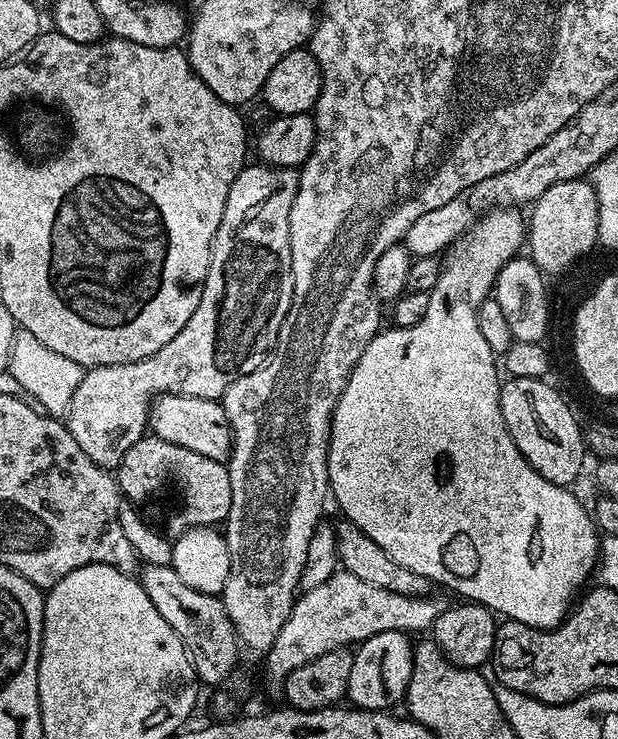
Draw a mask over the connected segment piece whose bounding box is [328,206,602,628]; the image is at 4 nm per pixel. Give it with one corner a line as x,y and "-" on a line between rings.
496,206
469,224
467,230
446,249
434,286
428,293
430,307
426,309
422,322
414,322
414,326
409,328
385,327
379,333
378,342
366,346
362,358
358,358
354,370
348,376
346,386
338,398
338,406
332,415
328,443
328,487
334,504
336,500
337,506
344,511
343,519
358,526
362,534
374,538
374,542
378,542
378,546
382,546
382,550
386,550
386,554
390,554
390,558
398,562
398,566
406,566
406,570
422,574
427,580
431,580
433,585
445,584
460,595
457,597
474,604
483,604
501,617
517,620
531,628
557,628
569,615
578,593
589,583
588,575
597,571
602,540
591,511
580,505
579,498
572,490
562,484
546,482
546,478
542,478
542,474
538,474
538,470
534,470
530,462
522,458
522,450
514,446
514,438
510,438
506,430
506,422
500,409
502,376
498,371
498,356
490,350
490,346
486,346
486,338
482,338
482,330
478,330
476,317
480,303
493,295
502,266
516,259
525,247
526,216
520,212
523,211
516,206

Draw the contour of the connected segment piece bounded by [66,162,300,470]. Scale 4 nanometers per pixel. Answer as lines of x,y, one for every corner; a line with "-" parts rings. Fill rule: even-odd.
263,162
255,163
249,163
244,167
238,174
238,178
234,178
234,186
230,186
230,194
226,198
226,210
222,210
222,222
218,222
218,230
214,234
210,270
206,274
206,282
202,286
202,298
198,302
198,310
194,310
194,314
190,314
190,322
186,322
186,326
182,326
182,330
178,330
178,334
174,334
174,338
170,338
170,342
166,342
166,346
162,346
162,350
158,350
138,362
87,369
82,382
78,384
78,390
74,390
74,398
70,398
70,406
66,413
66,423
70,434
74,434
74,442
78,442
78,446
82,446
82,451
86,454
86,458
90,458
90,462
109,470
119,468
126,450
130,450
130,446
134,446
134,442
138,442
149,431
148,414
152,411
152,405
157,396
164,396
167,392
180,392
183,396
220,400
225,390
239,376
250,374
263,366
272,349
275,348
280,327
290,310
292,301
292,259
290,258
290,222
288,219
290,218
290,206
294,206
294,198
298,194
300,173
294,168
273,168

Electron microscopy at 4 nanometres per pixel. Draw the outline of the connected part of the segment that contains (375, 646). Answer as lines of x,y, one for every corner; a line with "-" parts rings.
386,630
382,634
374,634
374,638
366,638
352,652
350,682
346,693
347,703
351,707
382,712
395,709
395,704
407,697
414,651
413,641
408,640
411,639
407,632

